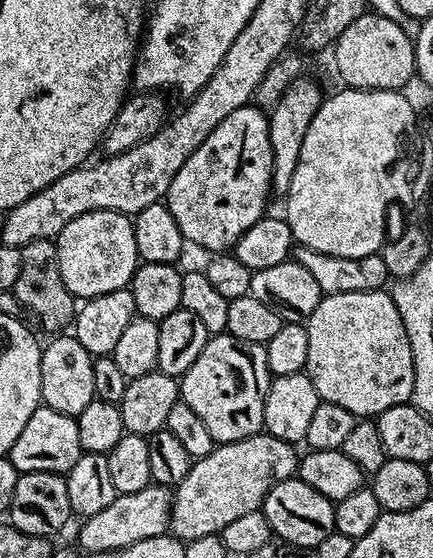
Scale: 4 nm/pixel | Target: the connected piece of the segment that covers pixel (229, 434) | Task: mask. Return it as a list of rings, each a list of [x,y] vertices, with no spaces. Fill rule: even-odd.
[[[214,334],[206,341],[204,350],[200,350],[200,358],[196,358],[196,362],[192,362],[190,369],[180,378],[180,400],[196,410],[200,422],[208,426],[208,434],[212,434],[218,444],[231,444],[263,431],[264,398],[270,389],[271,379],[263,345],[244,342],[229,334]]]

